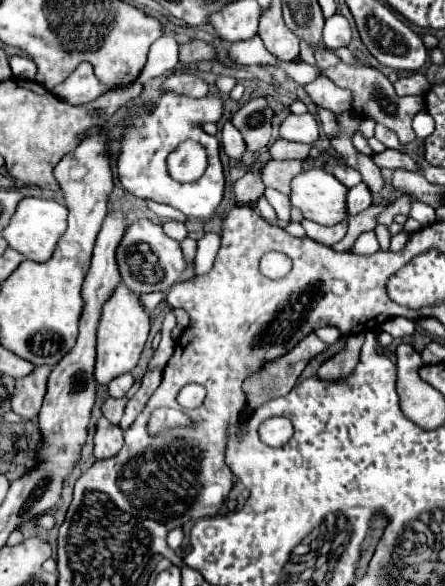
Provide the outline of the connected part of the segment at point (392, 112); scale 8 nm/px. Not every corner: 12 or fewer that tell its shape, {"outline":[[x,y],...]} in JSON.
{"outline":[[346,63],[326,77],[354,93],[354,111],[414,141],[424,97],[398,97],[384,73]]}

